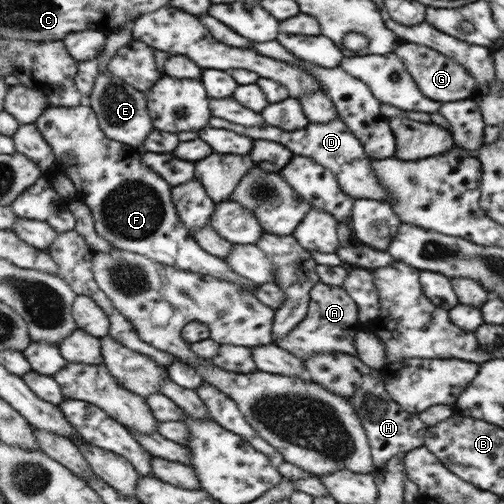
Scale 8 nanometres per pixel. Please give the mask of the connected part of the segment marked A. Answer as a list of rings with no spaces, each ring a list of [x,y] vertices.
[[[319,281],[309,292],[306,316],[285,337],[273,340],[273,343],[302,360],[312,353],[326,354],[334,351],[357,356],[354,337],[366,327],[358,320],[356,303],[344,289]]]

